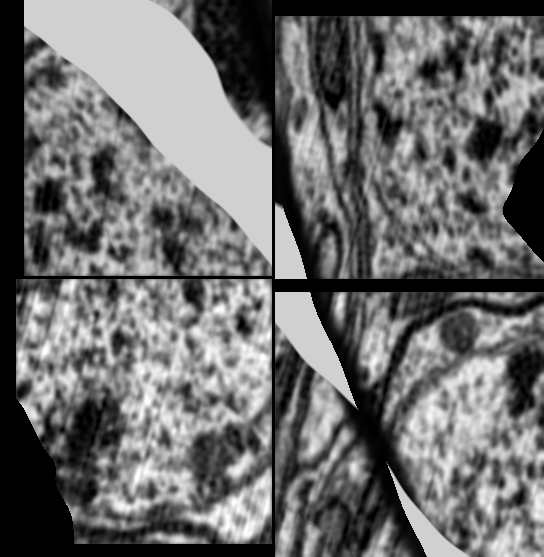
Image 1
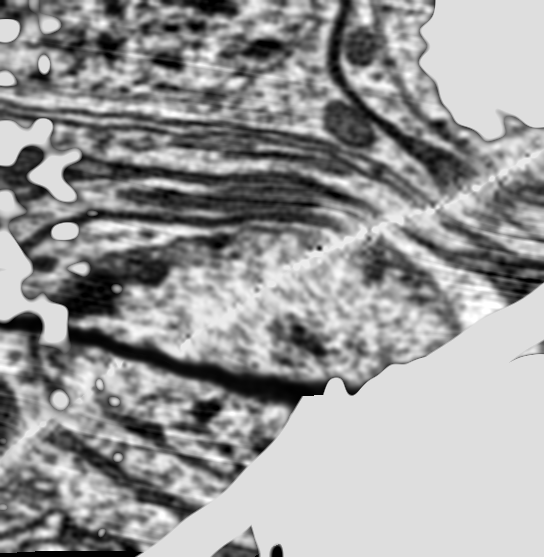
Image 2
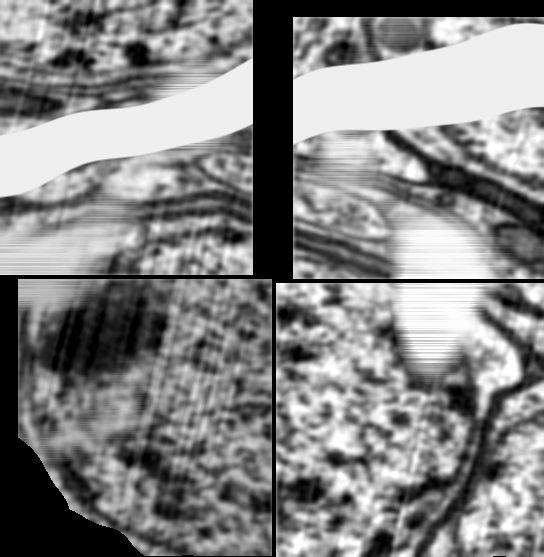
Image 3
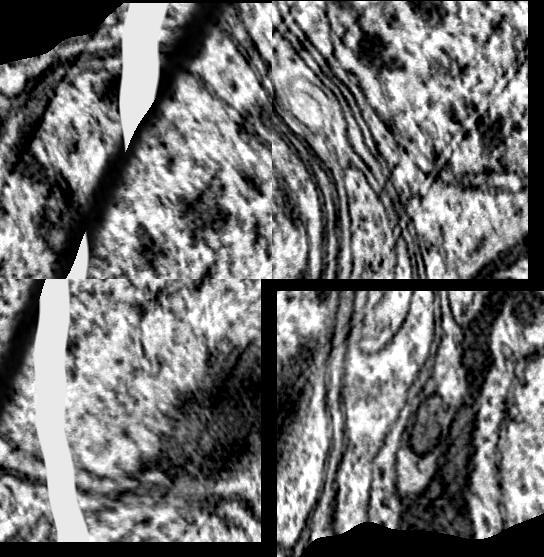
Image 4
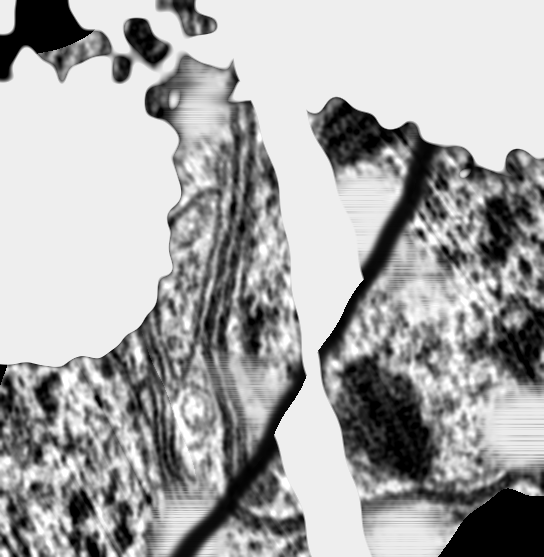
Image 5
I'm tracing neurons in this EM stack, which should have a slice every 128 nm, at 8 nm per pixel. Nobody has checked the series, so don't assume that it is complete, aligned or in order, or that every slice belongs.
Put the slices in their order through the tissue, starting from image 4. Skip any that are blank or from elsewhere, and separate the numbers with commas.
4, 5, 3, 1, 2

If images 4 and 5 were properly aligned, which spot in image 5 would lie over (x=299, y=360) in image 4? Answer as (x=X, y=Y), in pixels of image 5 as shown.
(x=270, y=185)

